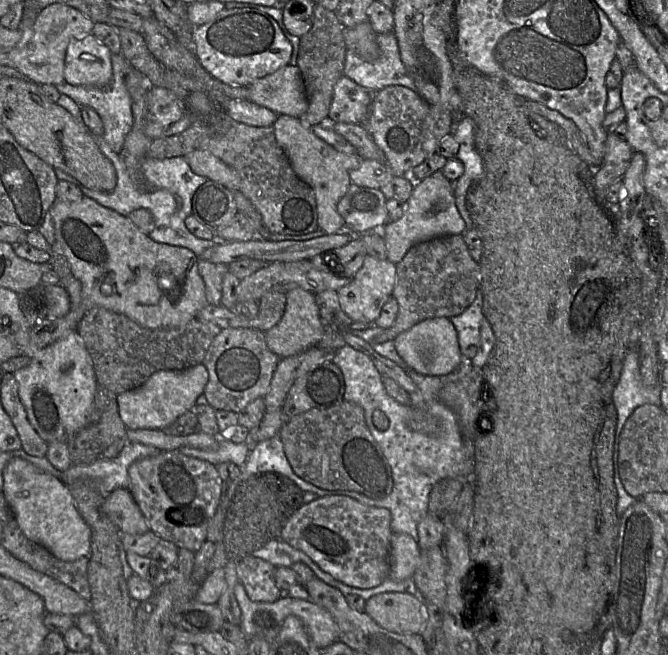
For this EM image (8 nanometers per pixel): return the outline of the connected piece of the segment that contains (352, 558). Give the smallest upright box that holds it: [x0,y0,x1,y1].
[281,495,391,589]

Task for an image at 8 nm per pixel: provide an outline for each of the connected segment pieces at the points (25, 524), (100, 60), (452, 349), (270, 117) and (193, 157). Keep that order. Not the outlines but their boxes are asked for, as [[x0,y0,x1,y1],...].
[[3,457,91,561],[64,34,113,87],[394,317,461,376],[224,99,278,127],[184,149,241,191]]

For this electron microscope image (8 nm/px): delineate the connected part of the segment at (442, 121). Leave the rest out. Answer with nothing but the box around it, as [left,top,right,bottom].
[366,86,453,177]

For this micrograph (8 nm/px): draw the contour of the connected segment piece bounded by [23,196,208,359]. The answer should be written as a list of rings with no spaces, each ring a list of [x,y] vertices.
[[[83,197],[82,199],[74,202],[70,201],[56,201],[50,209],[52,219],[55,228],[55,239],[59,243],[65,258],[69,264],[71,273],[73,276],[81,282],[82,285],[82,299],[79,307],[71,306],[70,311],[60,318],[50,319],[46,318],[40,320],[36,323],[32,323],[30,328],[30,338],[27,347],[24,350],[23,355],[30,357],[31,359],[41,352],[43,349],[63,338],[65,335],[73,330],[76,330],[78,323],[80,322],[83,315],[92,307],[104,307],[108,310],[123,314],[129,319],[133,320],[137,324],[149,328],[149,329],[161,329],[161,328],[175,328],[180,327],[193,319],[197,319],[198,313],[204,308],[207,303],[206,293],[205,293],[205,283],[198,271],[198,257],[188,248],[173,246],[169,244],[163,244],[153,241],[149,235],[144,234],[140,231],[127,216],[123,216],[109,208],[106,208],[95,200],[88,197]]]

